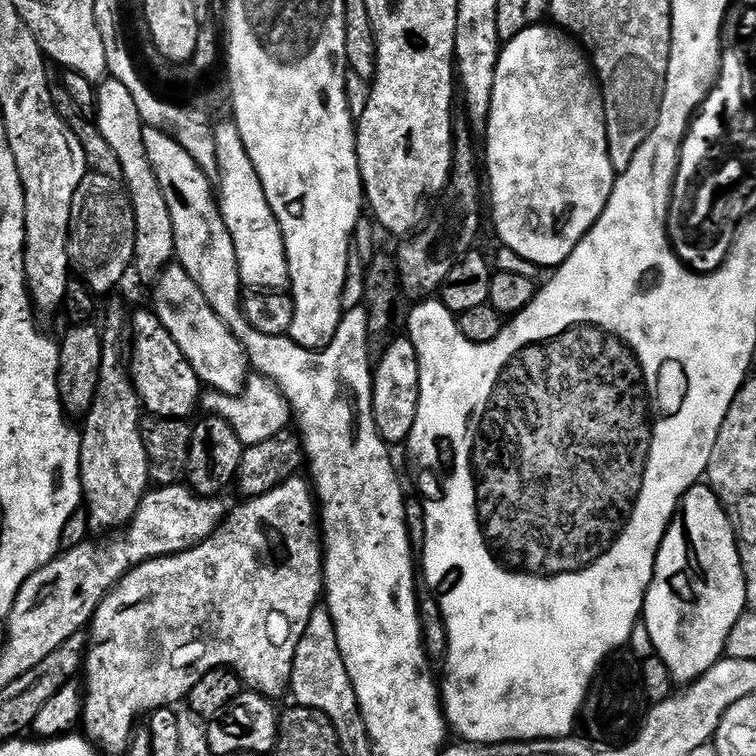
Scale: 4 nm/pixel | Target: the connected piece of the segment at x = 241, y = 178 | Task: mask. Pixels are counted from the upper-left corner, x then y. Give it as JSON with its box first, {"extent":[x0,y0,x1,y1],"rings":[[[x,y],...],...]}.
{"extent":[214,122,290,289],"rings":[[[232,122],[217,123],[214,131],[216,133],[216,153],[220,163],[218,180],[221,182],[220,184],[218,182],[218,188],[222,195],[224,221],[234,238],[234,246],[238,254],[240,283],[250,288],[287,289],[290,277],[284,245],[284,231],[280,229],[278,218],[266,198],[262,178],[246,150],[242,134]]]}

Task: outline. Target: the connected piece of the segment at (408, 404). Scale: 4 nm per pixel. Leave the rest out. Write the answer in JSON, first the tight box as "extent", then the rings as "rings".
{"extent":[372,338,420,446],"rings":[[[407,338],[395,340],[393,339],[393,344],[378,356],[372,377],[376,425],[380,436],[390,446],[403,445],[407,441],[409,434],[414,430],[420,401],[420,363],[414,350],[414,342]]]}

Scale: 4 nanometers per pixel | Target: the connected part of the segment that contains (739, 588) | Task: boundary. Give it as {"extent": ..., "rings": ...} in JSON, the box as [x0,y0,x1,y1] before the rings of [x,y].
{"extent":[642,482,748,685],"rings":[[[704,482],[695,484],[681,500],[676,515],[672,517],[672,525],[668,527],[668,533],[660,544],[642,613],[643,627],[644,624],[648,627],[648,636],[656,647],[653,648],[655,655],[660,656],[669,666],[672,679],[677,685],[691,684],[722,659],[730,630],[734,630],[734,622],[738,622],[747,608],[748,583],[732,518],[715,490]]]}

